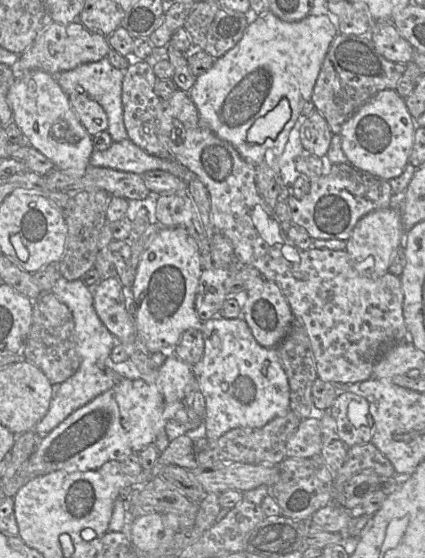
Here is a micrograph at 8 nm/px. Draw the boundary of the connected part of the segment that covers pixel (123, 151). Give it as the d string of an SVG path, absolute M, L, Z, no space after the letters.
M129 138L113 142L106 150L94 149L89 165L137 174L151 170L163 170L183 179L186 183L188 172L190 172L176 160L162 159L148 154Z

